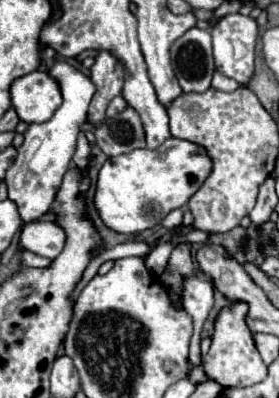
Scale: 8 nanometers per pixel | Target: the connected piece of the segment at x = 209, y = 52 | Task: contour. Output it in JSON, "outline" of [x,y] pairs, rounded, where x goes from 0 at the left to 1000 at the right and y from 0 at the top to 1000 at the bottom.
{"outline":[[[713,70],[670,75],[613,116],[613,161],[656,231],[735,231],[771,176],[756,85]]]}

